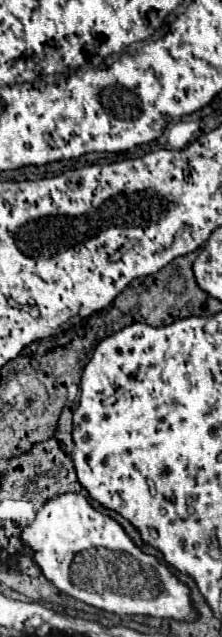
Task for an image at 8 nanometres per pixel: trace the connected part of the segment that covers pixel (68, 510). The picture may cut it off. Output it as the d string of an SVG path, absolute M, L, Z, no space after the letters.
M63 493L55 499L49 499L35 519L25 527L21 539L35 551L35 561L41 567L43 575L63 593L99 607L115 615L151 615L161 619L175 621L197 621L199 613L193 609L191 589L177 579L177 575L161 565L155 555L143 553L141 547L127 535L127 531L109 515L97 511L87 497L79 493Z

